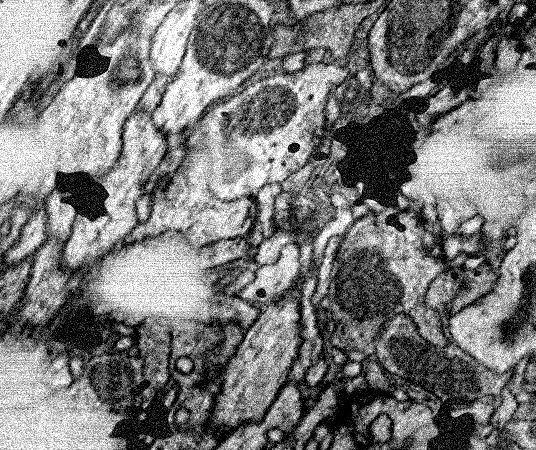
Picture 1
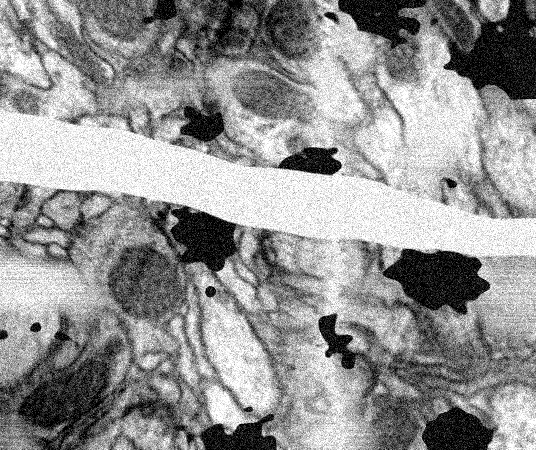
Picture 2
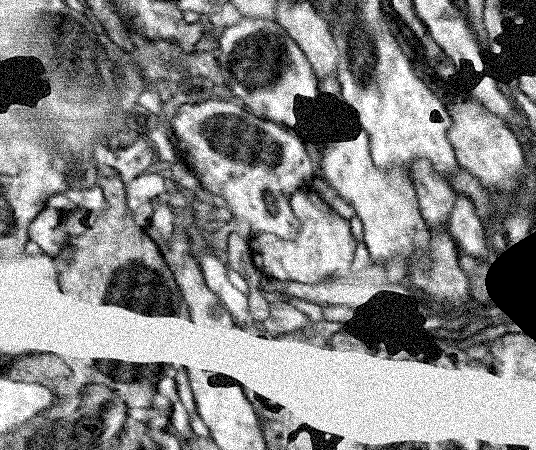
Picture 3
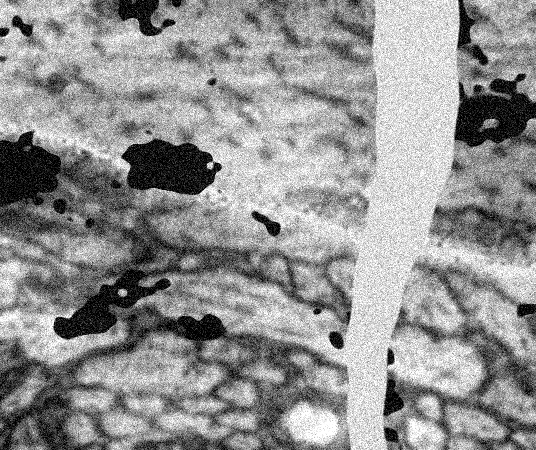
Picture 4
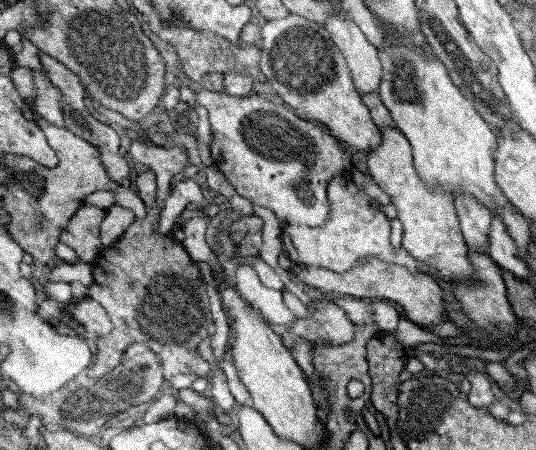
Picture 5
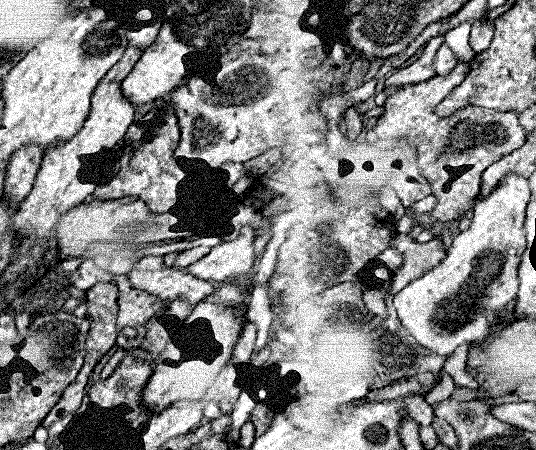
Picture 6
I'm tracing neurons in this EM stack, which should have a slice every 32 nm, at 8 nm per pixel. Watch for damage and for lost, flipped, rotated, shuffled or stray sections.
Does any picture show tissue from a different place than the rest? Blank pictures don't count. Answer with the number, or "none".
4

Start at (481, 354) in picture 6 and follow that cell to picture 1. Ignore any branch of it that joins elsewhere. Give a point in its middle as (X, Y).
(535, 372)

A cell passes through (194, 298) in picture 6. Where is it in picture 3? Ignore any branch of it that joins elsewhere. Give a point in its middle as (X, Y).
(285, 319)

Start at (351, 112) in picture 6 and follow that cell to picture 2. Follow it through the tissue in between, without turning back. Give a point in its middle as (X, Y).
(124, 252)

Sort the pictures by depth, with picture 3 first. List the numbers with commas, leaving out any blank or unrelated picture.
3, 2, 5, 1, 6

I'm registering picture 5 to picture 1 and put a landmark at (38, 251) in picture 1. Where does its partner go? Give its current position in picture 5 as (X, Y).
(500, 271)

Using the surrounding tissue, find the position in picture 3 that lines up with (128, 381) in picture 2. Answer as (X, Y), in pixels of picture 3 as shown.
(127, 429)

